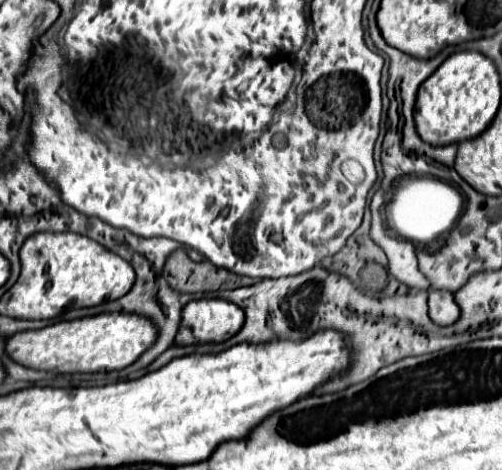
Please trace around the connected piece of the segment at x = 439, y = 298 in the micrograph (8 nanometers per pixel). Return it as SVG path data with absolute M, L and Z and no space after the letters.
M429 291L429 317L437 321L437 325L453 325L459 319L459 305L449 291Z

